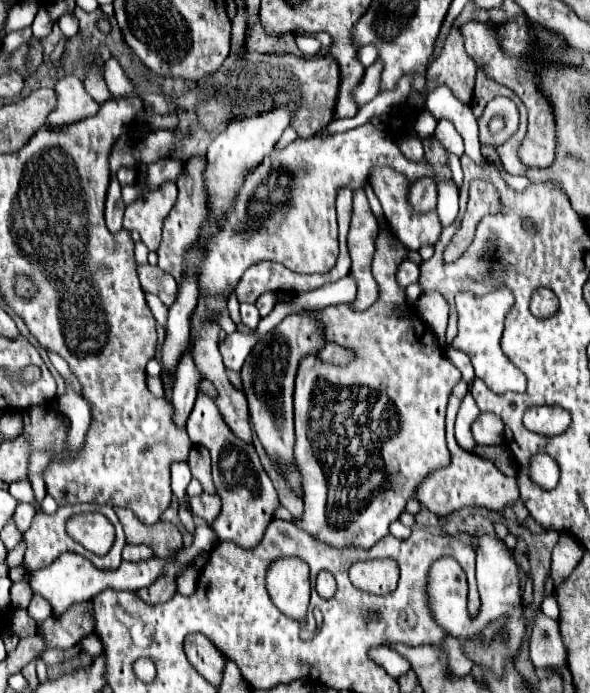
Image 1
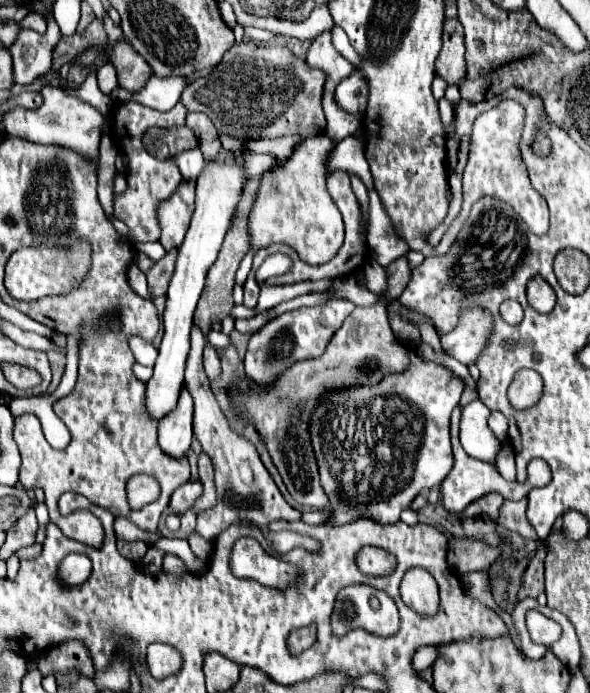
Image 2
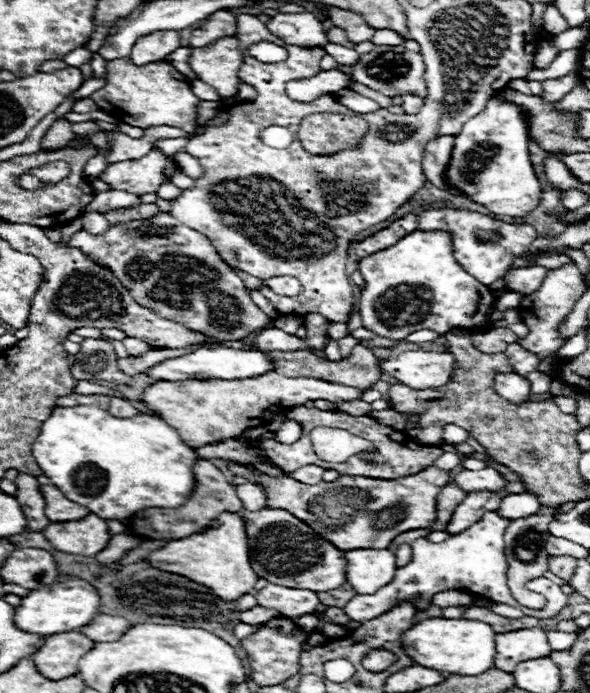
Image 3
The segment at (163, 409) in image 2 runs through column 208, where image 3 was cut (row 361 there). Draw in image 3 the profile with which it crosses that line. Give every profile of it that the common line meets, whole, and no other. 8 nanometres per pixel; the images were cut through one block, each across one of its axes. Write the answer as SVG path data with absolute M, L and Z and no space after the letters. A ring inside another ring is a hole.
M202 348L192 354L180 356L180 358L168 358L156 366L152 366L146 372L148 384L154 384L158 380L192 380L192 378L220 378L220 380L234 380L234 378L246 378L246 376L258 376L262 372L272 372L272 364L262 352L254 350L236 350L236 348Z

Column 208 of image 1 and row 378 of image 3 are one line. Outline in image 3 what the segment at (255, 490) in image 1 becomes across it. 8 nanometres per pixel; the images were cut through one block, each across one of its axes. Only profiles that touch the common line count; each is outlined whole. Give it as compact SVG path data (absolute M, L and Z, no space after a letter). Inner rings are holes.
M402 352L380 362L380 370L392 374L410 388L438 388L450 382L456 358L452 352Z

